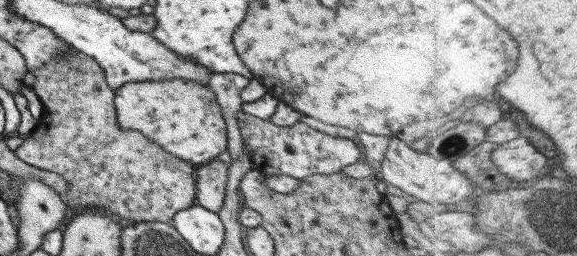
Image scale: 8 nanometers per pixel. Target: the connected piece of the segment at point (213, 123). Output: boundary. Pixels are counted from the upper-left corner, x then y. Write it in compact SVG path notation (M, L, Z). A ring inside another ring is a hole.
M182 78L158 82L126 82L114 91L117 125L136 130L168 154L197 167L226 150L226 125L214 93L200 83Z

